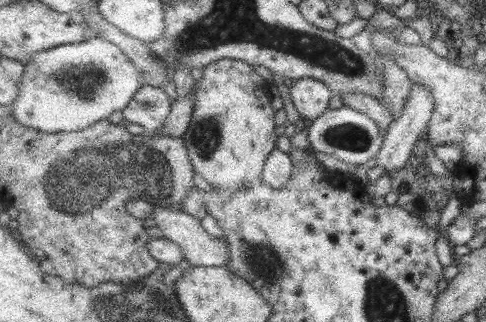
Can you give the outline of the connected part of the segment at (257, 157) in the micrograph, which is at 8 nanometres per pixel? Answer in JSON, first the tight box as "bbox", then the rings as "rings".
{"bbox":[183,58,277,191],"rings":[[[225,58],[213,62],[204,68],[202,77],[193,89],[195,111],[183,141],[190,151],[190,158],[195,171],[210,185],[217,188],[241,191],[252,184],[263,182],[262,175],[271,152],[277,147],[277,125],[275,125],[275,109],[271,105],[269,81],[263,79],[250,63],[243,60]]]}

